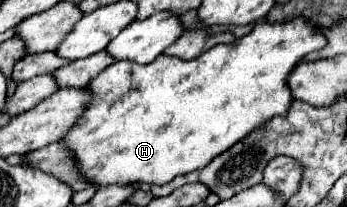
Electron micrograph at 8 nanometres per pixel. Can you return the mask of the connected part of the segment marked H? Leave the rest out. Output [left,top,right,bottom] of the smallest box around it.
[63,17,325,185]

